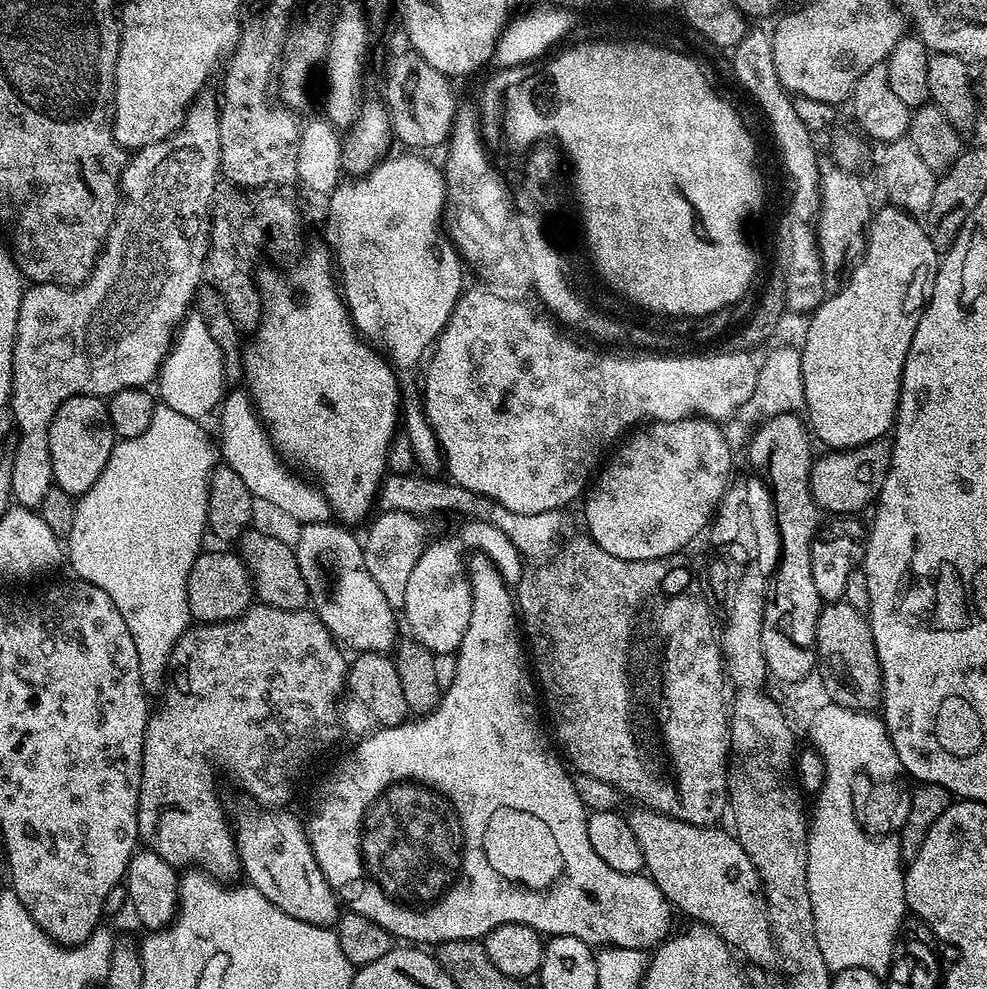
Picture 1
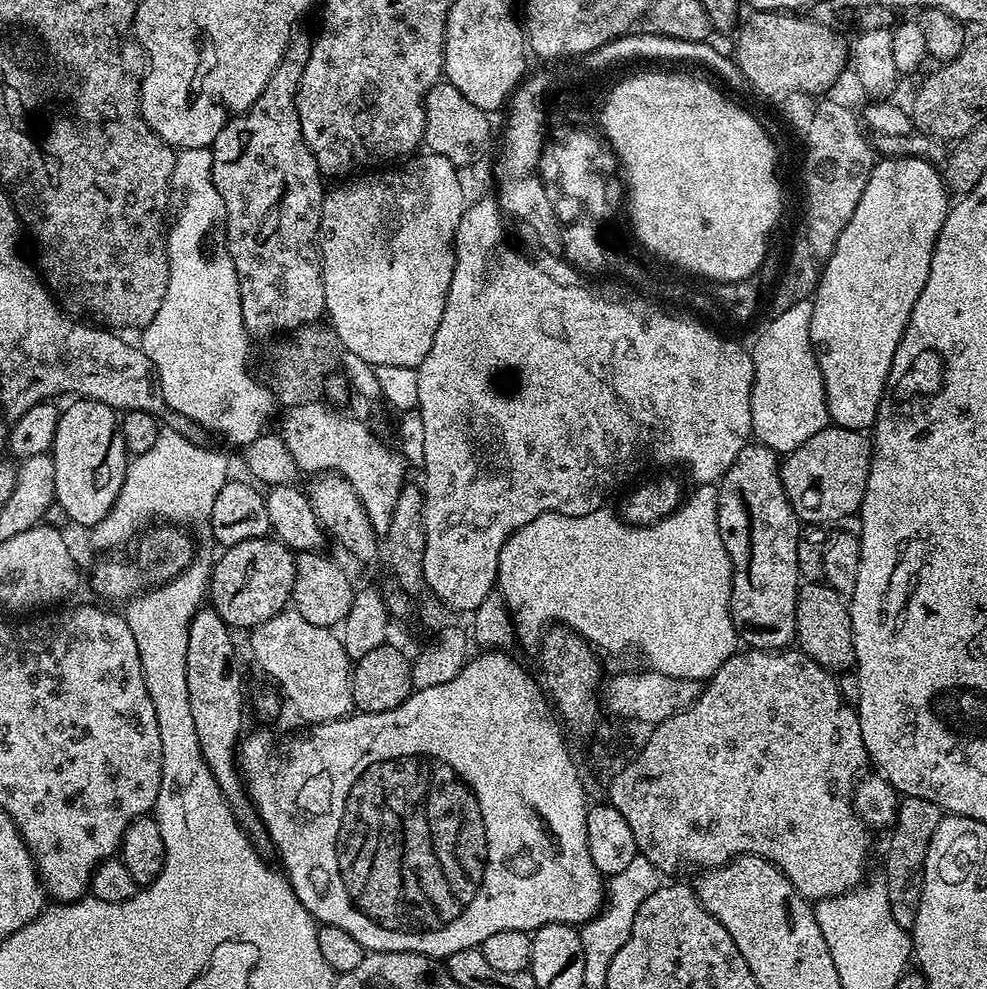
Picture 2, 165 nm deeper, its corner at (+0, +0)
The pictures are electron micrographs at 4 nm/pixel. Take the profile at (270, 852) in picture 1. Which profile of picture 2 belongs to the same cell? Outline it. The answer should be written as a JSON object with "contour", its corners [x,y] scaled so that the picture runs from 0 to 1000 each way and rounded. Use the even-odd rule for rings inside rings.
{"contour":[[[205,613],[197,621],[190,634],[188,653],[188,702],[193,706],[193,719],[197,735],[201,737],[201,754],[217,791],[225,799],[237,827],[251,842],[260,858],[273,856],[272,840],[263,830],[263,822],[252,805],[244,778],[241,776],[241,753],[247,736],[247,696],[243,693],[243,675],[239,672],[239,651],[232,635],[213,613]]]}

